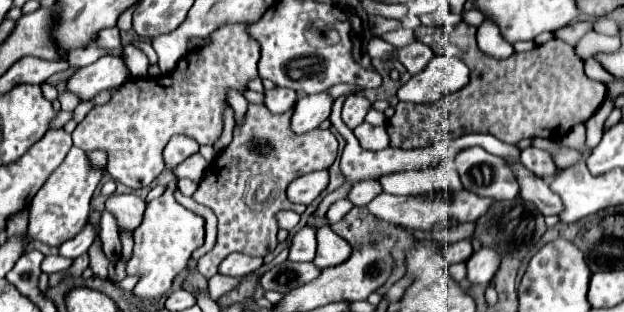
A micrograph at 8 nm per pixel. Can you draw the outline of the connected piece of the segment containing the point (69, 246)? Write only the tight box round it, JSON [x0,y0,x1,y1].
[60,221,100,259]

